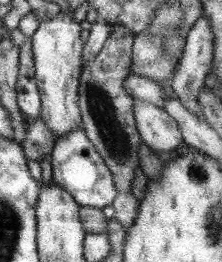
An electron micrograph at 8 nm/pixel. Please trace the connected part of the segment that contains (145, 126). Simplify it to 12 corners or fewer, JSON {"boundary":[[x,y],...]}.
{"boundary":[[134,100],[140,141],[151,151],[184,143],[176,121],[161,107]]}

